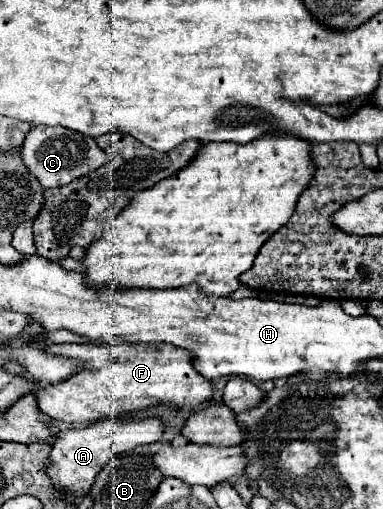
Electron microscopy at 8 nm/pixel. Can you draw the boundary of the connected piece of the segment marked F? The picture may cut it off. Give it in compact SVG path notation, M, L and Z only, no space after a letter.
M51 344L45 348L55 356L69 356L83 364L83 370L69 380L37 388L37 408L51 420L81 424L97 422L107 416L145 410L159 402L171 402L181 410L195 410L211 396L211 382L189 364L191 356L173 346L97 346L97 344Z

